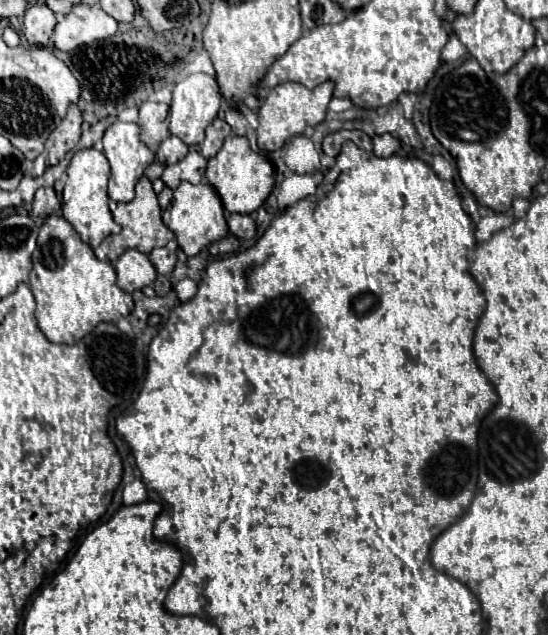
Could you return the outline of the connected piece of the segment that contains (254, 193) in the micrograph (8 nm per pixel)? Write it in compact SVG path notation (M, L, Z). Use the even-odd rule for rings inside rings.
M230 135L226 137L222 149L208 159L206 169L208 183L218 191L224 209L230 213L254 213L270 195L274 187L274 165L260 153L254 153L246 137Z

